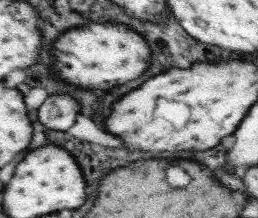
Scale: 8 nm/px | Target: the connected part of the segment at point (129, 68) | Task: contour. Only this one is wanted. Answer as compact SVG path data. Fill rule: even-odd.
M93 24L85 28L73 28L67 30L57 42L55 42L55 70L63 80L69 84L79 84L81 88L115 88L123 86L131 80L141 78L153 58L153 50L149 46L147 38L139 34L137 30L117 24L117 26L105 26L105 24Z

